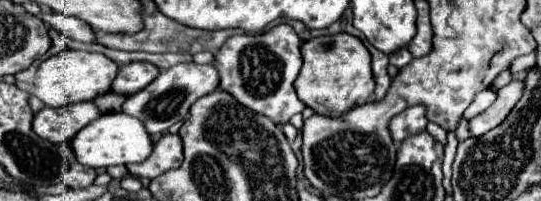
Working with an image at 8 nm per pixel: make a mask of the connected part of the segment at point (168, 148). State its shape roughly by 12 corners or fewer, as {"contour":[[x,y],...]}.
{"contour":[[165,132],[147,162],[128,164],[133,176],[157,178],[183,162],[183,140]]}

